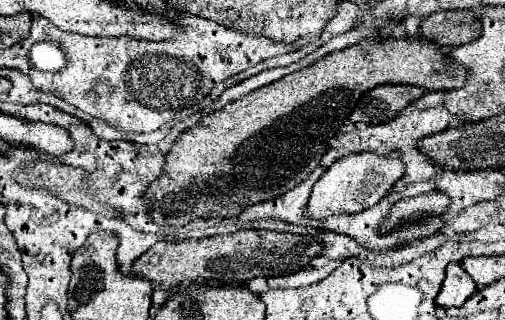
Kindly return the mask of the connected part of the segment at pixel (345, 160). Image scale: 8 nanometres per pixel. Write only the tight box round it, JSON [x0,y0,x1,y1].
[307,152,405,220]

